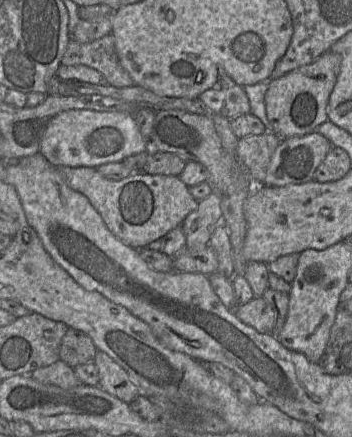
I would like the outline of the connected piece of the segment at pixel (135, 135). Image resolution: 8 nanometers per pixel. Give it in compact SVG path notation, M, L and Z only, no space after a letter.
M73 109L58 113L47 123L40 141L39 154L56 167L92 167L110 162L121 163L126 157L150 150L149 139L145 139L136 124L134 115L123 111L94 111Z

